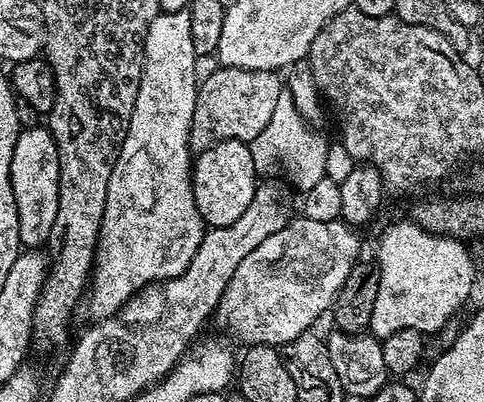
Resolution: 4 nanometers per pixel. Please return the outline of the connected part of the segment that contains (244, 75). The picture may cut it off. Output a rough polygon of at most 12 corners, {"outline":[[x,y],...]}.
{"outline":[[220,66],[199,83],[188,148],[251,142],[281,75]]}

